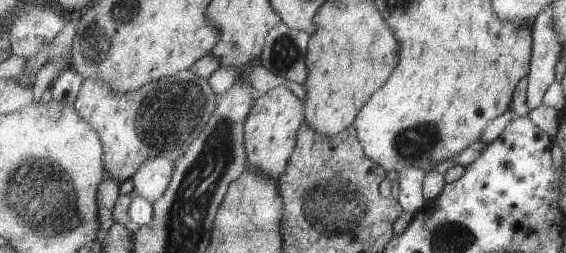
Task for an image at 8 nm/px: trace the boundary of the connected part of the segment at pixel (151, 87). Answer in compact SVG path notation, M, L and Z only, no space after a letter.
M182 70L176 75L149 83L148 86L128 94L118 94L111 84L88 78L83 83L74 106L82 119L90 122L101 135L105 146L106 175L124 183L132 179L149 159L164 155L168 151L172 153L174 149L176 149L176 159L180 159L213 117L213 113L217 110L216 101L218 97L212 91L207 79L196 75L193 71Z

